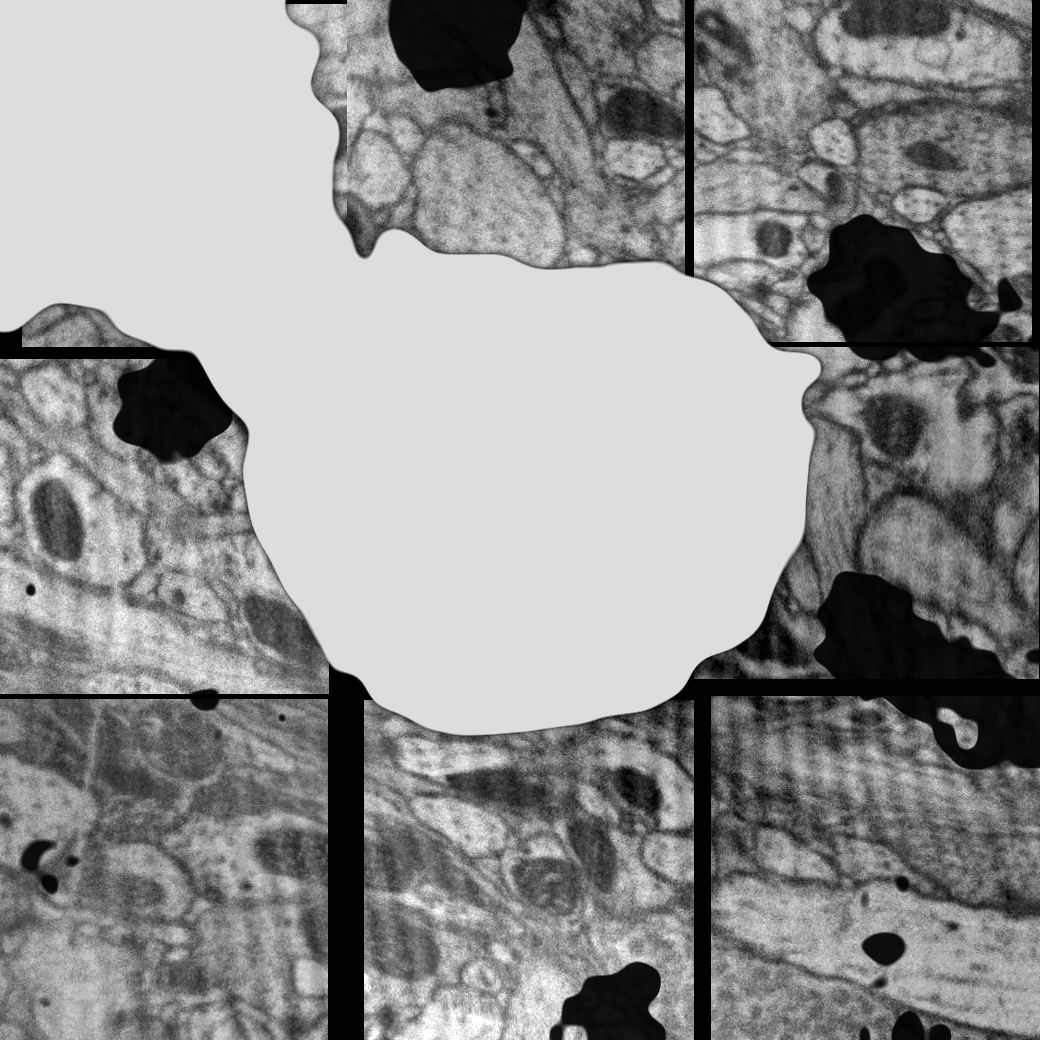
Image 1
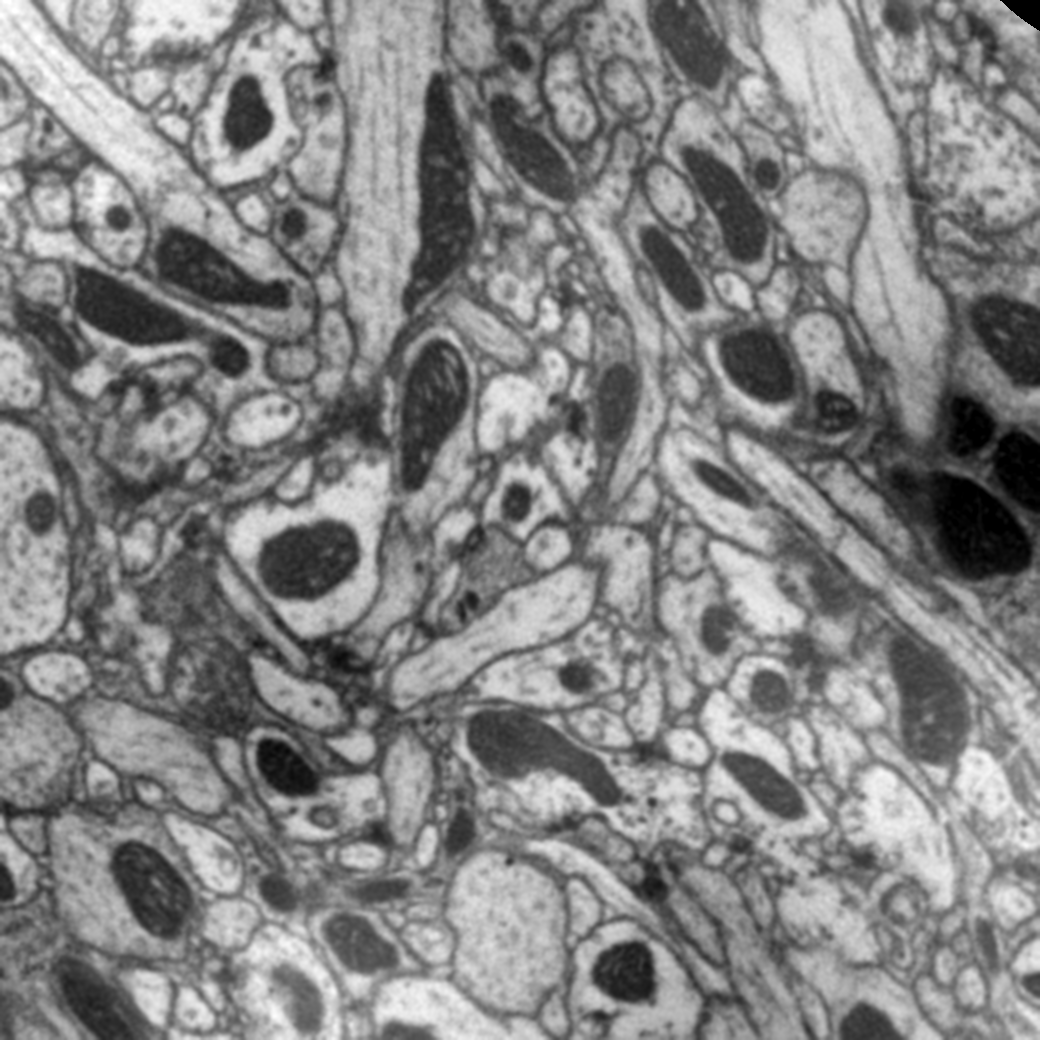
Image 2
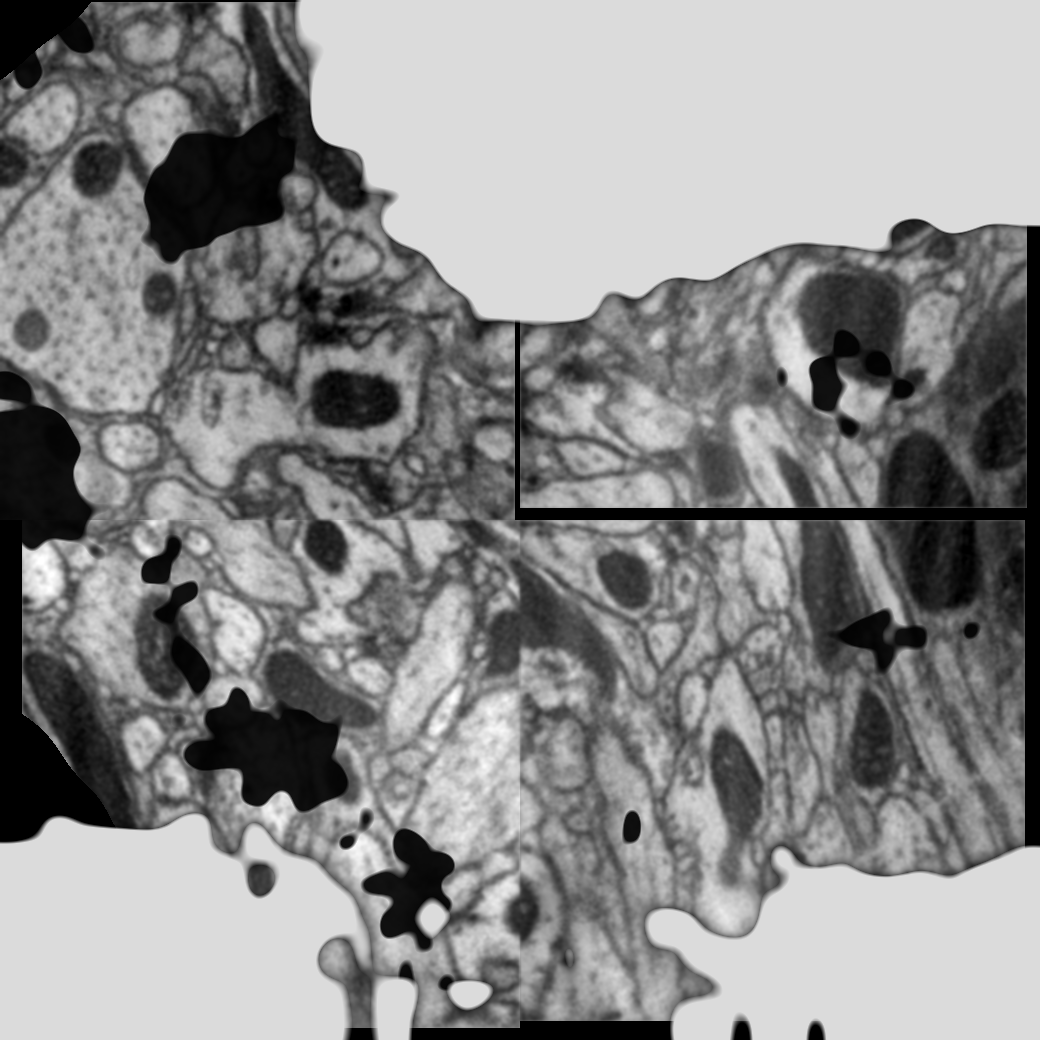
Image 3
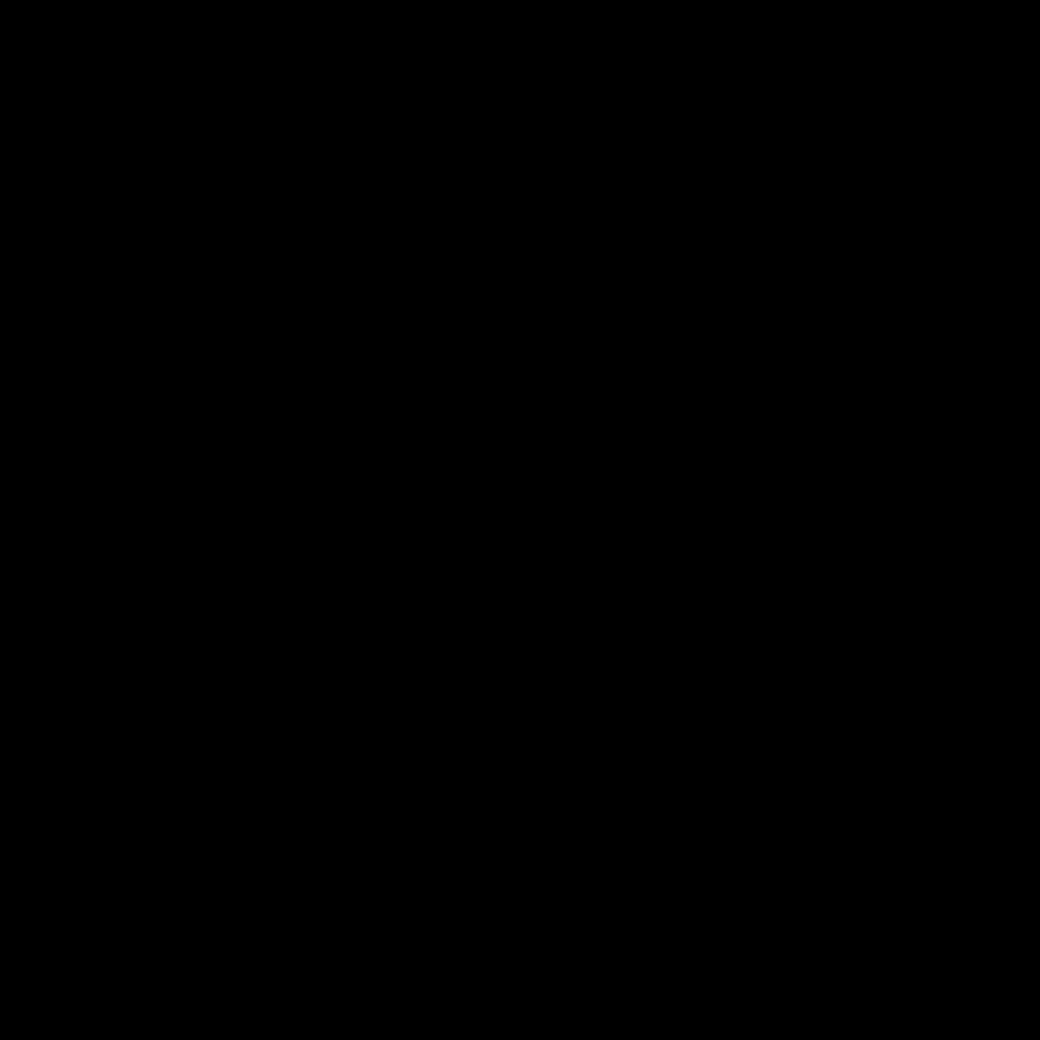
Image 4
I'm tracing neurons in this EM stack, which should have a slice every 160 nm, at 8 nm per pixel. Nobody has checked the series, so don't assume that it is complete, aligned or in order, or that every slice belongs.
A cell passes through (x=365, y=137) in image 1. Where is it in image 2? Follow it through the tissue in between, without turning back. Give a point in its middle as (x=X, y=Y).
(x=583, y=904)

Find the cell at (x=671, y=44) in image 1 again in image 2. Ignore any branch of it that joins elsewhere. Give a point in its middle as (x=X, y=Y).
(x=225, y=924)

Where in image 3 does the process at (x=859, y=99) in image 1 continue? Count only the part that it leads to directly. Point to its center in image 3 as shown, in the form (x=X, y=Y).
(x=75, y=546)

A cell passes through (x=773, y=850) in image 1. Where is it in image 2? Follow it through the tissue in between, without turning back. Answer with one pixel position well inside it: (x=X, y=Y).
(x=572, y=107)

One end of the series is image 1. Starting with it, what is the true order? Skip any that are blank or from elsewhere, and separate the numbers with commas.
1, 3, 2

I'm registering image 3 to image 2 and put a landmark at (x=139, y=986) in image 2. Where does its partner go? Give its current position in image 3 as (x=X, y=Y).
(x=112, y=709)

